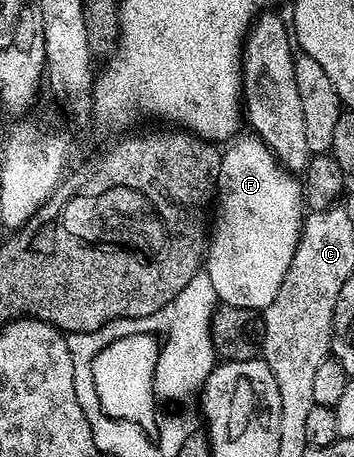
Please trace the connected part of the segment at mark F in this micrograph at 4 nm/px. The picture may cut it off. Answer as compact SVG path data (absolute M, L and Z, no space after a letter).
M256 135L236 138L223 151L221 172L218 174L217 208L211 240L205 259L205 271L213 283L216 298L222 304L236 305L262 311L273 303L284 281L285 273L292 265L296 247L300 241L305 218L305 191L302 182L288 171Z

